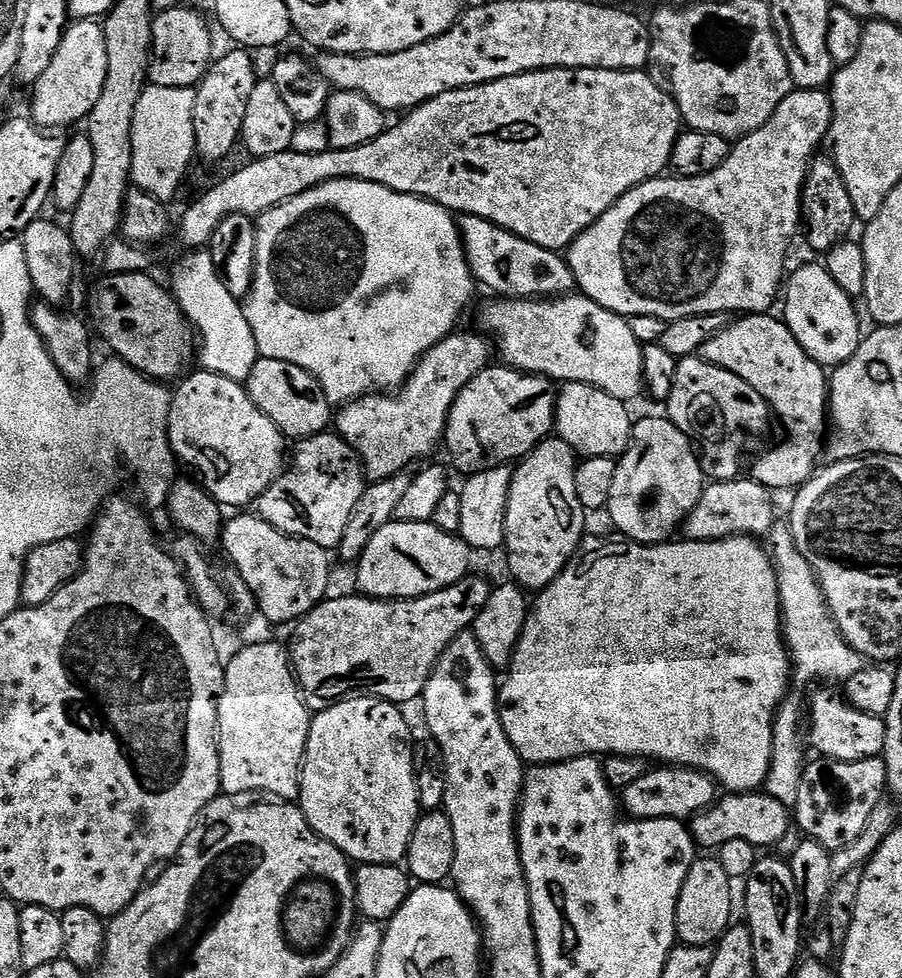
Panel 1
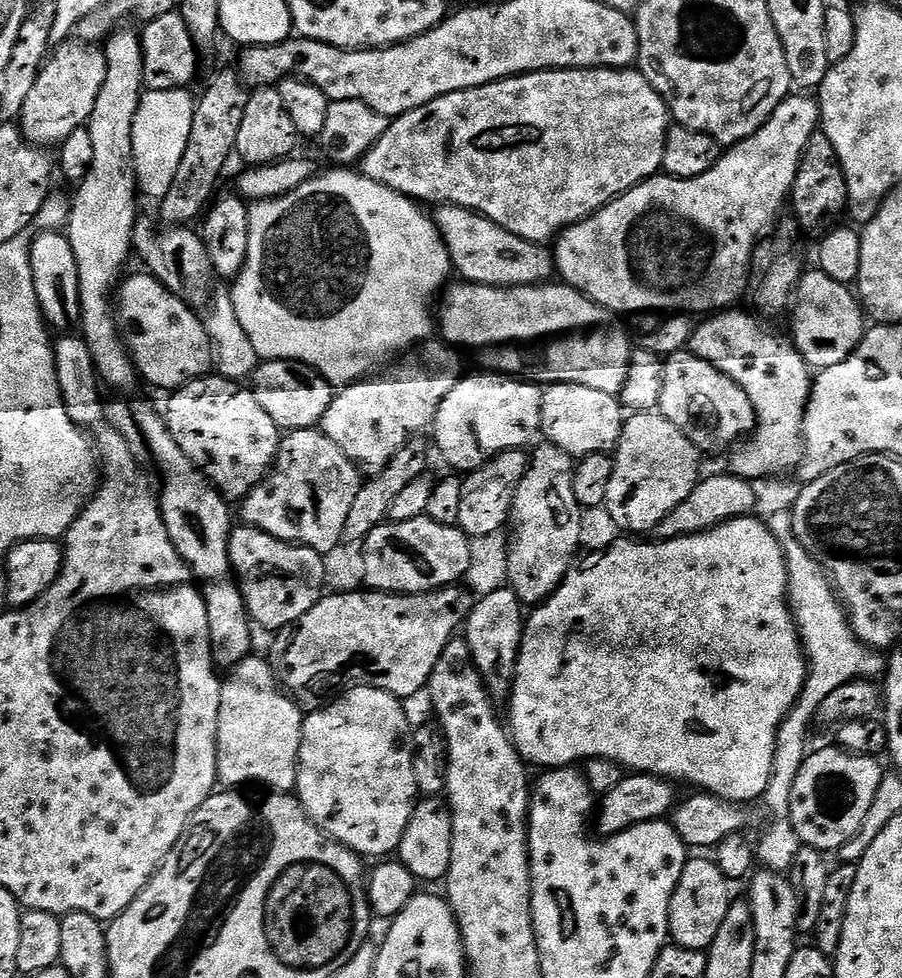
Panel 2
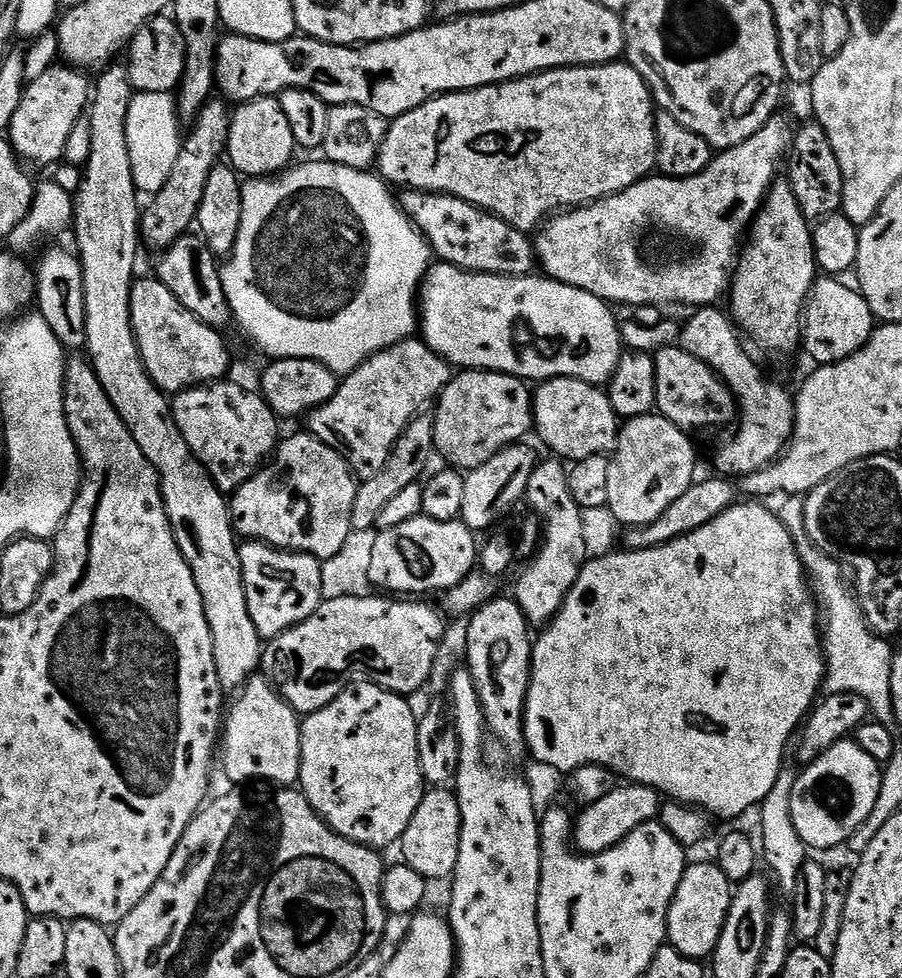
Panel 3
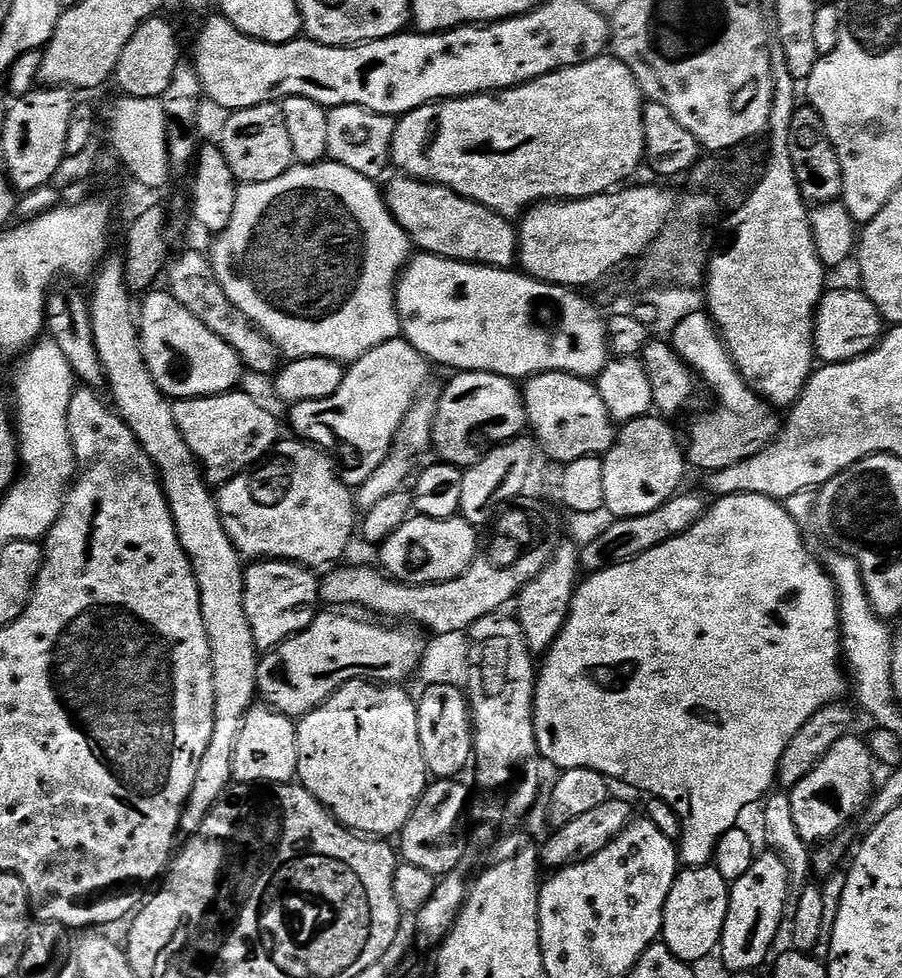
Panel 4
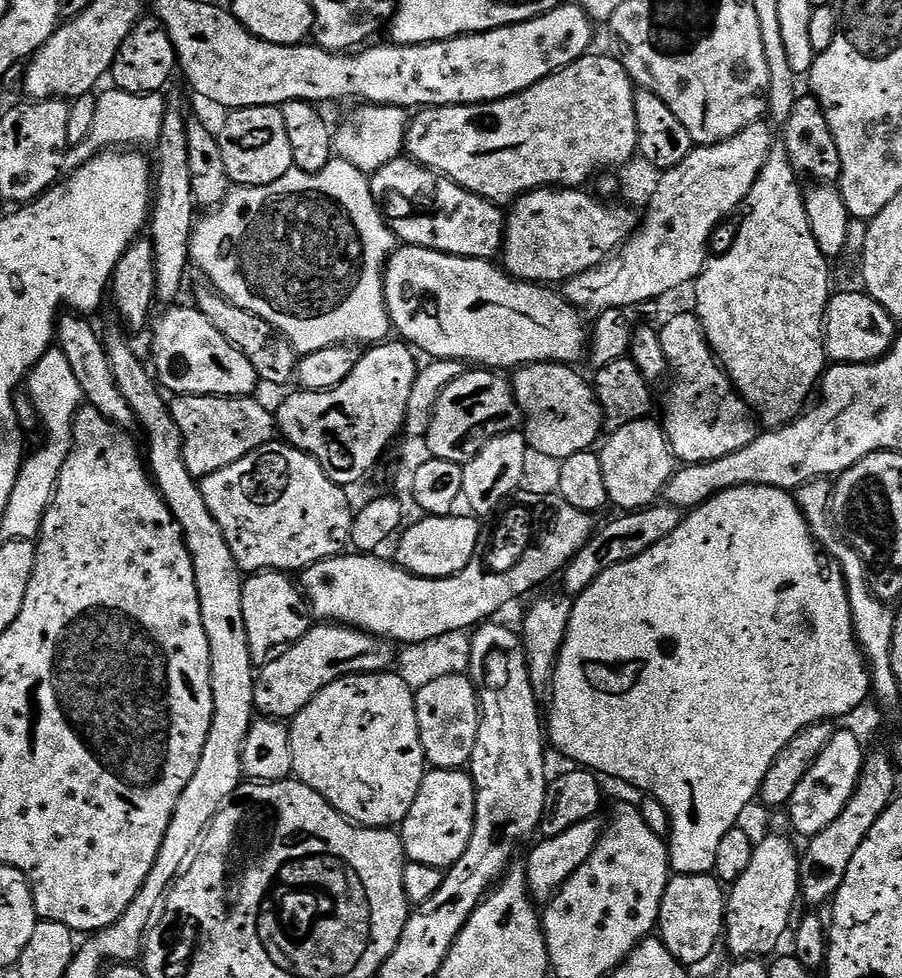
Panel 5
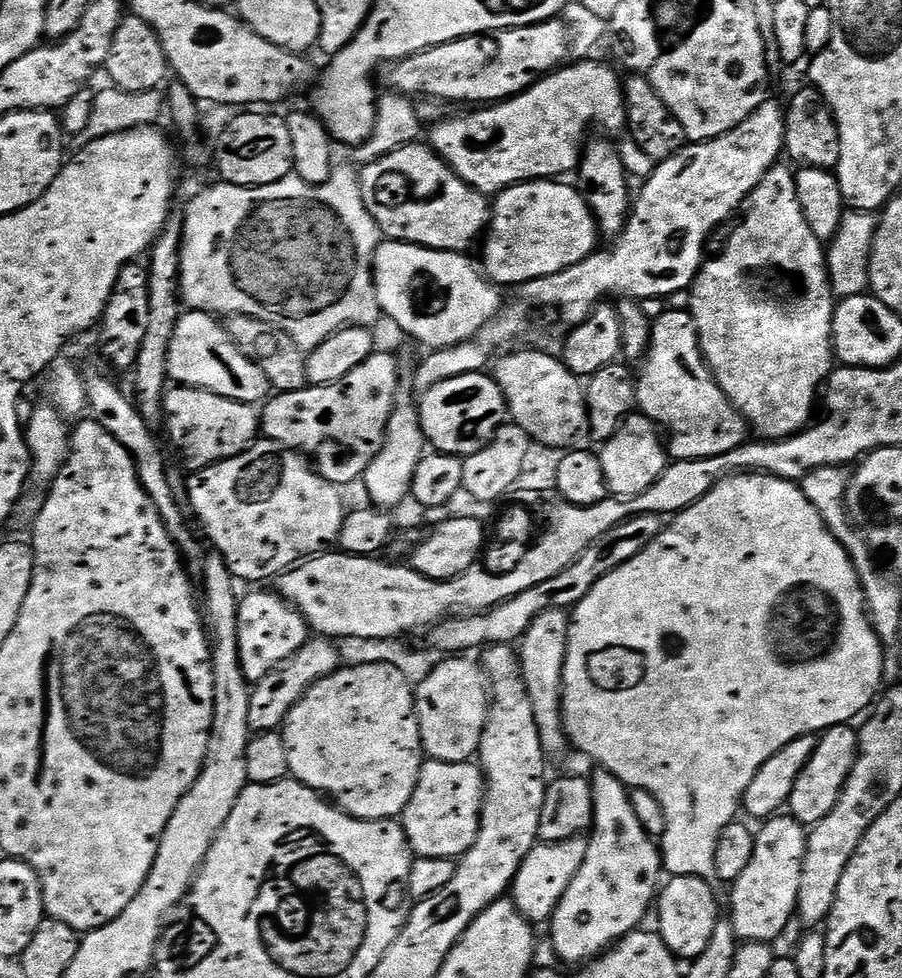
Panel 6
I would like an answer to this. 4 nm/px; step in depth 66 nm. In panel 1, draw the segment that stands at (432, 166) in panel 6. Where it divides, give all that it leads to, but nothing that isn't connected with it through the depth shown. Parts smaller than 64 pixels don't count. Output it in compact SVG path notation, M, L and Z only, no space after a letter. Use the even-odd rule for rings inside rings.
M461 215L458 220L460 238L464 241L464 253L472 271L472 279L477 285L486 287L500 298L515 298L518 300L534 300L537 298L555 298L567 296L576 288L576 279L567 259L560 252L551 252L542 246L534 246L534 242L526 242L526 238L518 238L505 228L499 228L494 222L477 216Z

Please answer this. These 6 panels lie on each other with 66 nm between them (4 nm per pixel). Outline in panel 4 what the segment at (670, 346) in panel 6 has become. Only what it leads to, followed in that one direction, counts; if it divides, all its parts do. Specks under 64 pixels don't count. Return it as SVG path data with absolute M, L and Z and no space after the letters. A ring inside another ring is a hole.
M707 311L683 318L670 335L672 349L692 368L701 381L712 387L720 412L704 412L692 420L686 436L686 460L689 465L701 468L704 474L724 470L758 454L772 443L782 427L777 409L761 398L755 387L749 386L732 361L720 330Z

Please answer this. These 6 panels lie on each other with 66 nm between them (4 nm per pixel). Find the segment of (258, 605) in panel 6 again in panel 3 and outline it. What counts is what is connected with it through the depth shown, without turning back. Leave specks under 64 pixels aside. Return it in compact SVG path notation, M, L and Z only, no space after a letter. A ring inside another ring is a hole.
M250 540L240 544L242 578L250 618L265 641L273 640L296 624L306 622L325 599L322 588L321 561L304 552L285 552L271 544Z

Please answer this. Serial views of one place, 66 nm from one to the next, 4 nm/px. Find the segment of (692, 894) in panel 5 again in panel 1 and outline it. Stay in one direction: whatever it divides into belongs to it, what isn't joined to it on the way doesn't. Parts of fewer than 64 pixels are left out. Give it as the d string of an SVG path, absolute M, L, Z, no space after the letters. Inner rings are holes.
M698 858L682 882L682 890L676 903L676 934L679 943L693 948L706 948L715 945L733 923L732 888L734 882L722 870L719 859Z

